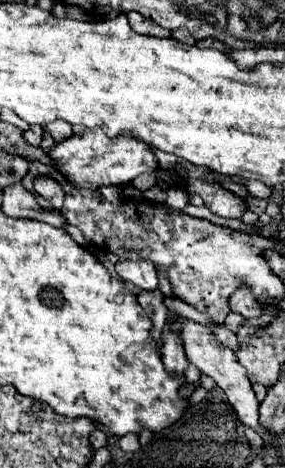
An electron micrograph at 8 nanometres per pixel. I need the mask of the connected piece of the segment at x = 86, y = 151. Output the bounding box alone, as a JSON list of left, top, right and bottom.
[49,127,159,189]

